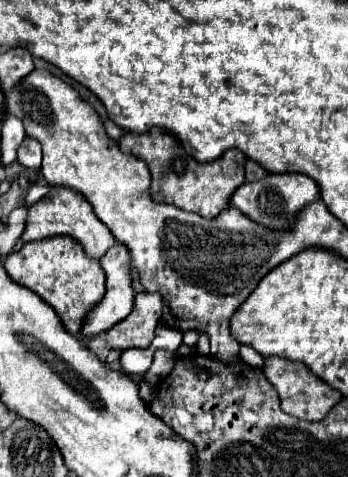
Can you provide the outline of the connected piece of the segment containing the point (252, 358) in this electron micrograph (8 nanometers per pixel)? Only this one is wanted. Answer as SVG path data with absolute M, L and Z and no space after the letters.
M241 346L241 360L253 368L263 368L263 356L259 356L251 346Z

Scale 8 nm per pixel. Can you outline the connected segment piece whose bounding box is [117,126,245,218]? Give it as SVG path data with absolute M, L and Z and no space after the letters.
M157 126L143 134L125 132L123 138L117 140L117 144L123 152L147 162L153 176L151 196L155 202L175 204L187 212L197 212L205 218L215 218L223 210L223 206L229 204L231 194L245 182L245 154L235 148L227 150L213 162L201 164L183 152L183 146L173 134Z

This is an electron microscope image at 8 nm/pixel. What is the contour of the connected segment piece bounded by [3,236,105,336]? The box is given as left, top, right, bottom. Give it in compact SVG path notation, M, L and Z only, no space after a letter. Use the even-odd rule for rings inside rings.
M53 236L23 244L19 252L3 258L7 274L21 286L33 290L45 304L49 304L61 318L61 324L73 336L79 334L83 318L105 294L105 272L99 260L89 258L83 246L71 236Z

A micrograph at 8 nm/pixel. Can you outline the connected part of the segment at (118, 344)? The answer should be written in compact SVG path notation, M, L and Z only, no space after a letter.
M137 294L131 314L107 330L107 346L119 352L129 348L147 348L161 320L161 308L163 298L159 294Z

